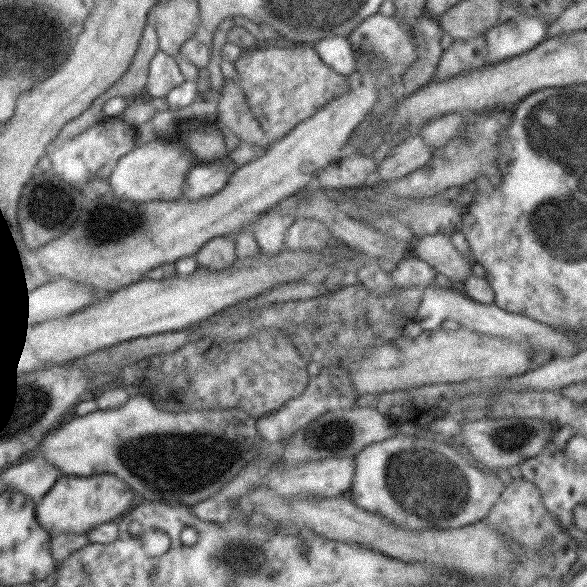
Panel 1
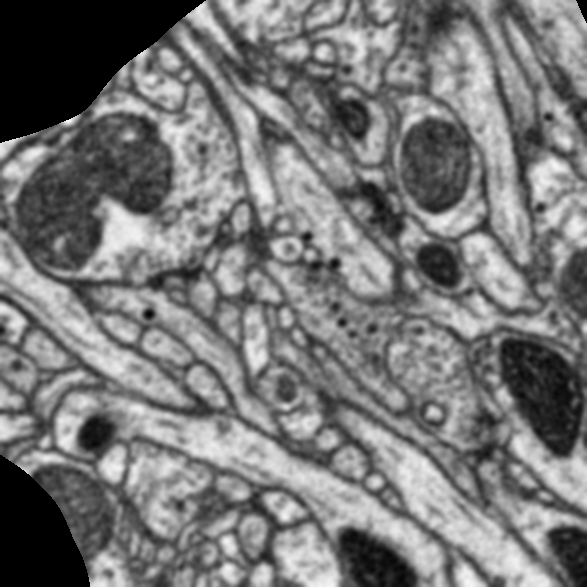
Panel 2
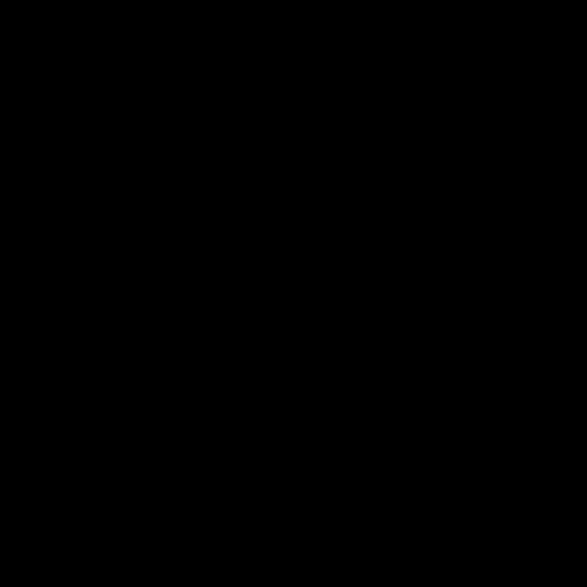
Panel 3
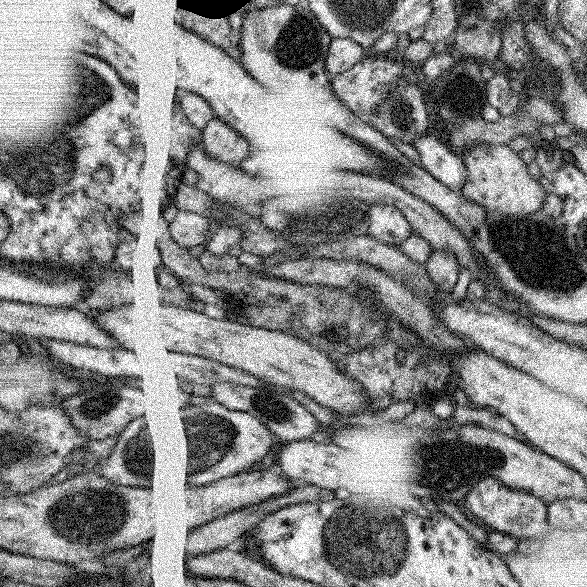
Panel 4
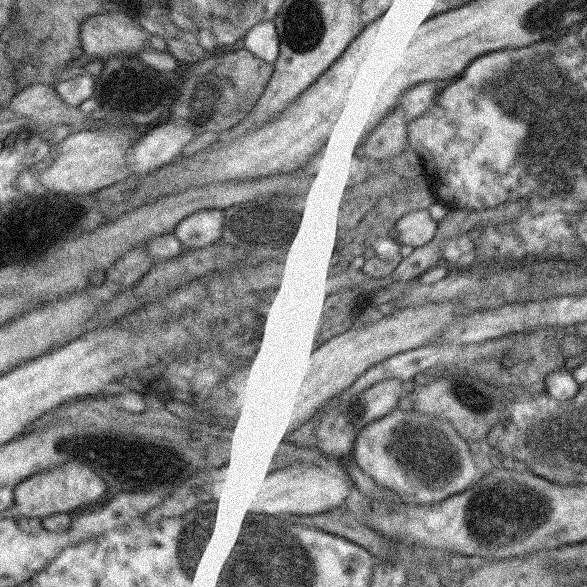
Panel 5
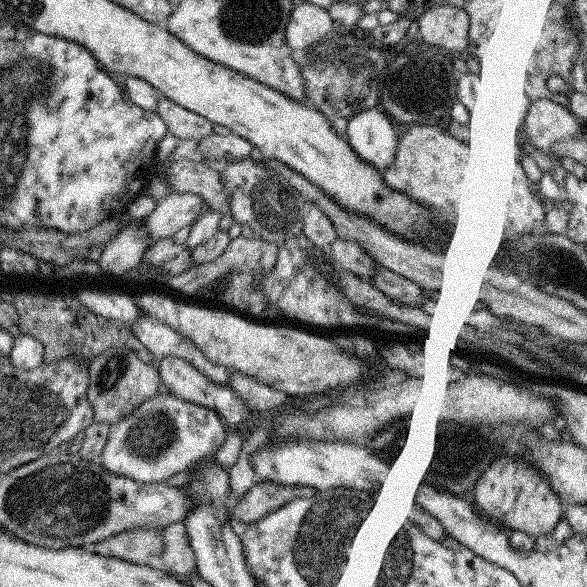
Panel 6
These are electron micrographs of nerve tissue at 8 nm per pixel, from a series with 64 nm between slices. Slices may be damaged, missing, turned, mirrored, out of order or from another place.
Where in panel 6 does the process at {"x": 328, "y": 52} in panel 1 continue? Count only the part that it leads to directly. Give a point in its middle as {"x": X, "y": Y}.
{"x": 310, "y": 24}

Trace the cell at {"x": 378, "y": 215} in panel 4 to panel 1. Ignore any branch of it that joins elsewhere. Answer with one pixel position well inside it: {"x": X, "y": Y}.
{"x": 270, "y": 228}

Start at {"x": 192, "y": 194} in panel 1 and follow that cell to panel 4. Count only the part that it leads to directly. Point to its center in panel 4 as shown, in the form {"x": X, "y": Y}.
{"x": 445, "y": 166}

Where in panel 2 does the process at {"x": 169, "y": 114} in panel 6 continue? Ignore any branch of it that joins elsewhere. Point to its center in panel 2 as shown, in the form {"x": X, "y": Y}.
{"x": 158, "y": 344}

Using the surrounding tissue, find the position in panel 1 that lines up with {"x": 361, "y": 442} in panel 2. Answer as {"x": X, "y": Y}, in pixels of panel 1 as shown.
{"x": 226, "y": 277}

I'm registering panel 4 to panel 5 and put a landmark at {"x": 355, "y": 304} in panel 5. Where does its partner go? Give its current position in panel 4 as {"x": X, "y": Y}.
{"x": 250, "y": 302}

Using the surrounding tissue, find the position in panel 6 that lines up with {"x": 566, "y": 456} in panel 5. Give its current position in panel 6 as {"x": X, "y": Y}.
{"x": 11, "y": 437}

